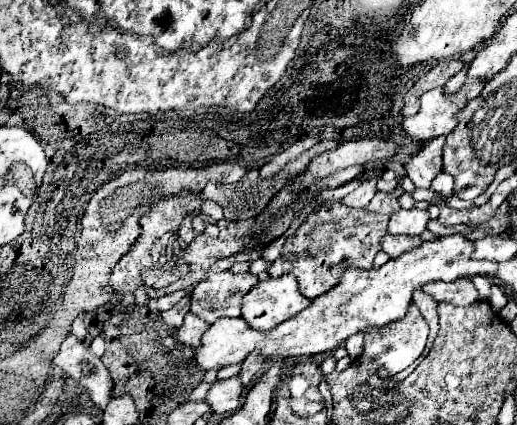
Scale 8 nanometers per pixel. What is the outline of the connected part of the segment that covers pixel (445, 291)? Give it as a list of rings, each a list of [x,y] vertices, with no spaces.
[[[457,278],[457,282],[427,282],[421,290],[437,302],[451,302],[455,306],[469,306],[479,300],[477,288],[469,278]]]

